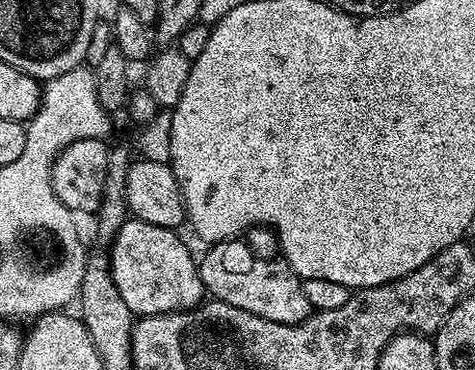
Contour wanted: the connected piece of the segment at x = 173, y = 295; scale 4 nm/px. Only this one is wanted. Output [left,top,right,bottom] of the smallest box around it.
[108,217,203,316]

